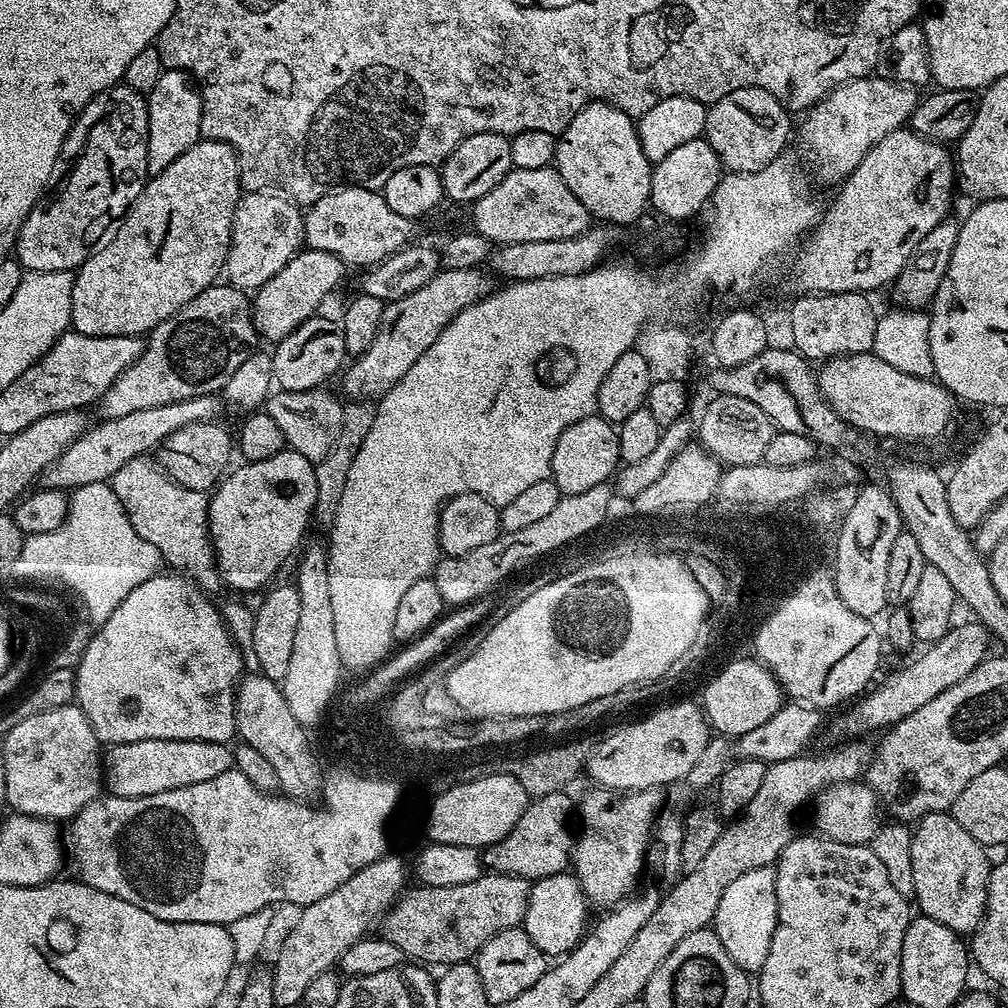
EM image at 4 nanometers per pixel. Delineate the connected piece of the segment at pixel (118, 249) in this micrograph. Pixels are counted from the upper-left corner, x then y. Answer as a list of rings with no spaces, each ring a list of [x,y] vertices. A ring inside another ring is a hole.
[[[201,139],[182,158],[151,177],[142,194],[132,203],[127,216],[86,262],[75,269],[72,282],[71,327],[87,336],[139,336],[151,333],[186,302],[217,283],[232,237],[234,210],[238,206],[240,163],[232,145]]]

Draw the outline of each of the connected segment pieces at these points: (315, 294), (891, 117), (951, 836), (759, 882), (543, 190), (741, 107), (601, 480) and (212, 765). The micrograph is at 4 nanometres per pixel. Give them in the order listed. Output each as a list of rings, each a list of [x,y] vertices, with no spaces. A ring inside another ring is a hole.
[[[305,247],[270,278],[261,288],[255,289],[252,301],[252,321],[257,333],[264,336],[271,342],[278,342],[286,338],[302,322],[309,320],[311,316],[317,315],[321,311],[320,299],[328,296],[340,284],[340,279],[344,276],[346,265],[339,256],[330,254],[326,250],[314,250]]]
[[[876,74],[869,75],[867,78],[862,80],[845,80],[841,82],[834,91],[829,92],[828,95],[822,97],[815,106],[807,109],[807,111],[803,113],[802,119],[804,119],[804,121],[802,121],[801,124],[799,121],[798,136],[800,132],[800,152],[804,155],[805,162],[812,164],[813,170],[816,171],[817,178],[820,179],[822,183],[833,184],[833,186],[839,185],[846,177],[849,176],[849,174],[851,174],[852,171],[856,169],[858,162],[862,162],[862,158],[878,143],[878,141],[882,138],[886,138],[886,134],[890,134],[895,130],[895,128],[903,128],[909,123],[909,121],[911,121],[912,111],[914,111],[918,103],[918,95],[916,96],[916,92],[917,89],[915,87],[905,86],[891,78],[879,80],[879,78],[876,77]]]
[[[951,811],[931,812],[921,816],[915,825],[910,842],[910,867],[914,869],[914,904],[919,915],[934,918],[950,930],[961,934],[971,934],[984,921],[984,911],[988,901],[988,875],[993,865],[988,864],[985,845],[980,844],[952,817]]]
[[[775,867],[746,870],[742,878],[734,878],[734,882],[726,886],[726,894],[722,894],[722,902],[718,902],[714,931],[722,946],[726,946],[726,954],[734,958],[736,965],[749,974],[756,974],[766,962],[766,954],[770,954],[777,918]]]
[[[552,166],[542,170],[513,168],[501,184],[490,190],[490,194],[475,200],[470,211],[471,227],[496,246],[514,242],[550,242],[574,238],[588,231],[590,227],[586,206],[582,206],[582,202],[574,198],[570,186],[562,182]]]
[[[743,88],[718,98],[708,108],[703,139],[718,154],[728,172],[757,172],[785,155],[788,135],[793,135],[794,120],[774,94],[761,88]]]
[[[593,414],[562,430],[558,446],[554,446],[550,479],[558,486],[561,496],[573,496],[591,490],[593,486],[609,483],[621,464],[620,434],[617,425],[599,414]]]
[[[143,740],[129,744],[113,744],[102,756],[102,780],[113,796],[138,798],[150,794],[162,794],[162,790],[178,790],[182,786],[194,786],[198,782],[210,782],[218,774],[233,771],[234,752],[228,744],[194,742],[193,740]]]

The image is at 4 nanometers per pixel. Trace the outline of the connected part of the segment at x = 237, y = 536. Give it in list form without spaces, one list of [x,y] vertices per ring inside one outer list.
[[[291,450],[262,462],[241,465],[241,468],[233,467],[211,493],[208,533],[216,551],[221,581],[236,592],[259,593],[291,558],[292,551],[294,556],[305,543],[308,523],[313,523],[316,511],[318,478],[316,464]]]

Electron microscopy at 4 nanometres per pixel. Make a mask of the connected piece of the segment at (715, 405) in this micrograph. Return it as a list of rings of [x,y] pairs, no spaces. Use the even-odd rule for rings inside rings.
[[[719,394],[704,408],[698,420],[698,440],[703,449],[724,466],[750,466],[763,461],[766,446],[770,442],[774,425],[771,420],[746,398],[734,398]],[[700,436],[700,439],[699,439]]]

